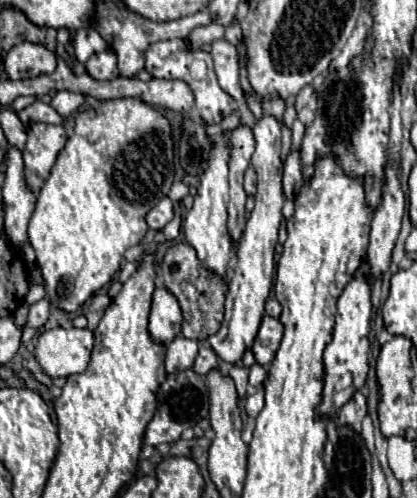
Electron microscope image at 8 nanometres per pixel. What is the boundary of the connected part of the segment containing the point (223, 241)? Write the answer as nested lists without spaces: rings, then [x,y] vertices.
[[[229,132],[223,134],[223,140],[213,146],[211,158],[209,158],[209,168],[201,176],[201,184],[199,184],[199,190],[195,194],[195,204],[187,212],[187,216],[183,220],[185,242],[195,248],[201,266],[207,272],[217,274],[223,280],[227,278],[229,262],[235,256],[235,242],[233,242],[233,238],[229,236],[229,230],[227,230],[227,202],[229,202],[229,184],[227,184],[229,148],[227,148],[227,136],[229,136]]]

